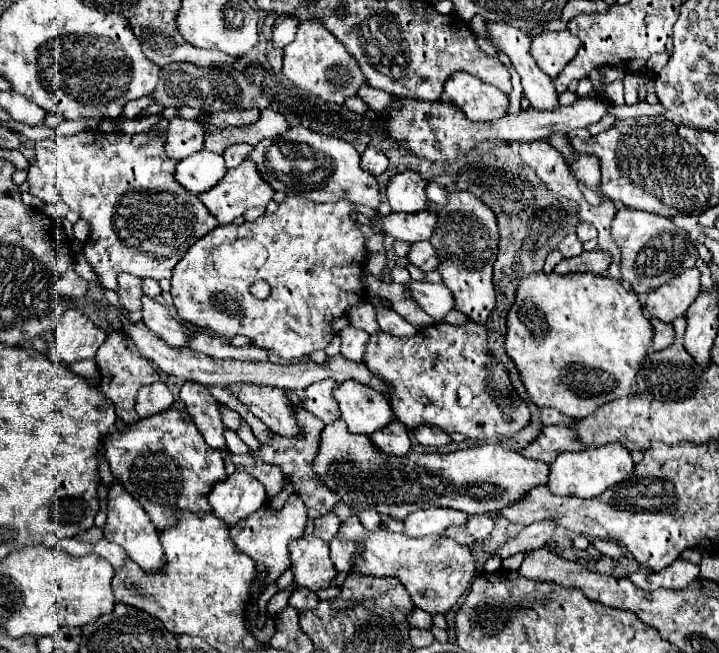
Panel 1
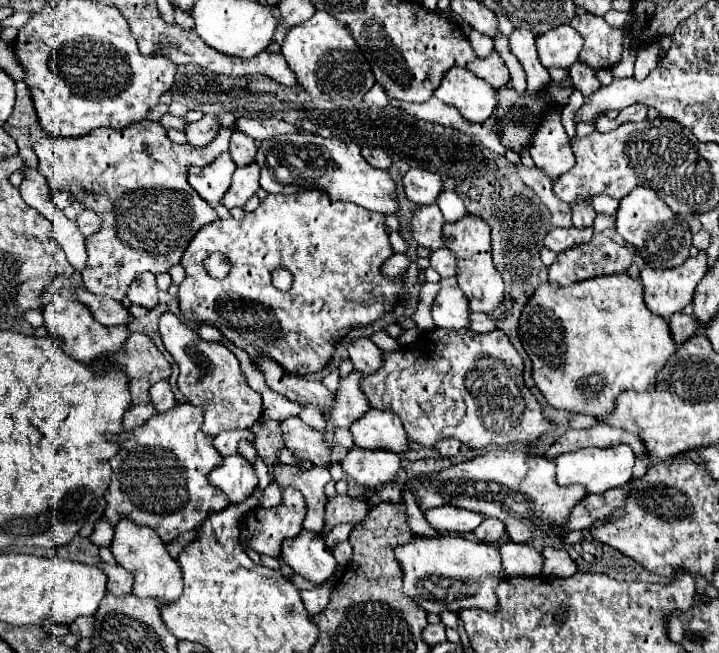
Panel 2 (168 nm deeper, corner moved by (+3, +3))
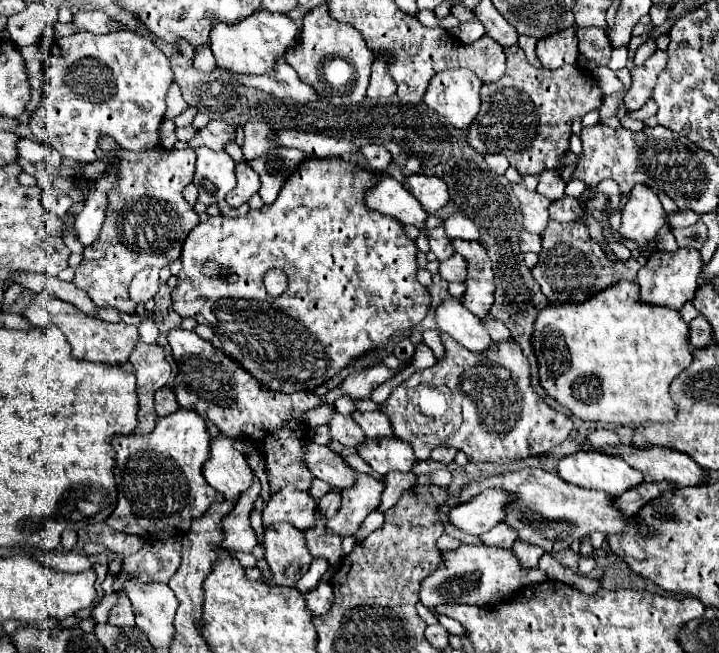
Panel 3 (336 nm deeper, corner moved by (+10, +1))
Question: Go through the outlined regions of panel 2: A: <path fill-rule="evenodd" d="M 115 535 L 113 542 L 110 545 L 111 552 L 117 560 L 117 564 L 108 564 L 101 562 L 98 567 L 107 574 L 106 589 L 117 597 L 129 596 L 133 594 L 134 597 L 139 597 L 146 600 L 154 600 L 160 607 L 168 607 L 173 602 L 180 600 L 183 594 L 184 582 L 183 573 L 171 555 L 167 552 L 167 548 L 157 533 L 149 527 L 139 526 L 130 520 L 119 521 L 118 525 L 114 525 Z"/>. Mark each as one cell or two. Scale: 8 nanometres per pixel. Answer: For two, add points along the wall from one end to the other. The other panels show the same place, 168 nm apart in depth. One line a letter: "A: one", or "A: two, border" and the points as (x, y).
A: two, border (117, 564), (123, 567), (132, 577), (132, 593)

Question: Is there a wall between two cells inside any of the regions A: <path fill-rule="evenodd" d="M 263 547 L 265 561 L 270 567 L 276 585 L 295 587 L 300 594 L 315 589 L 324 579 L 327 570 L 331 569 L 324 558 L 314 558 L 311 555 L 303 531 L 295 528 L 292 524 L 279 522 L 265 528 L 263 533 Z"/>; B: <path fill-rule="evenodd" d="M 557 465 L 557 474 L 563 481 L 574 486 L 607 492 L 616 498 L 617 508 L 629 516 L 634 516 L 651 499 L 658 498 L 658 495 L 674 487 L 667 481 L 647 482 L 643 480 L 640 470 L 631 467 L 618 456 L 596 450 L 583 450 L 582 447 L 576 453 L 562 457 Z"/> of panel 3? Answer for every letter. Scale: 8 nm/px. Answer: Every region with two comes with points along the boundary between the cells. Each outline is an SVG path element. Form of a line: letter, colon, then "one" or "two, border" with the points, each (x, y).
A: two, border (314, 558), (307, 571), (295, 586)
B: two, border (642, 479), (637, 485), (630, 487), (616, 498)

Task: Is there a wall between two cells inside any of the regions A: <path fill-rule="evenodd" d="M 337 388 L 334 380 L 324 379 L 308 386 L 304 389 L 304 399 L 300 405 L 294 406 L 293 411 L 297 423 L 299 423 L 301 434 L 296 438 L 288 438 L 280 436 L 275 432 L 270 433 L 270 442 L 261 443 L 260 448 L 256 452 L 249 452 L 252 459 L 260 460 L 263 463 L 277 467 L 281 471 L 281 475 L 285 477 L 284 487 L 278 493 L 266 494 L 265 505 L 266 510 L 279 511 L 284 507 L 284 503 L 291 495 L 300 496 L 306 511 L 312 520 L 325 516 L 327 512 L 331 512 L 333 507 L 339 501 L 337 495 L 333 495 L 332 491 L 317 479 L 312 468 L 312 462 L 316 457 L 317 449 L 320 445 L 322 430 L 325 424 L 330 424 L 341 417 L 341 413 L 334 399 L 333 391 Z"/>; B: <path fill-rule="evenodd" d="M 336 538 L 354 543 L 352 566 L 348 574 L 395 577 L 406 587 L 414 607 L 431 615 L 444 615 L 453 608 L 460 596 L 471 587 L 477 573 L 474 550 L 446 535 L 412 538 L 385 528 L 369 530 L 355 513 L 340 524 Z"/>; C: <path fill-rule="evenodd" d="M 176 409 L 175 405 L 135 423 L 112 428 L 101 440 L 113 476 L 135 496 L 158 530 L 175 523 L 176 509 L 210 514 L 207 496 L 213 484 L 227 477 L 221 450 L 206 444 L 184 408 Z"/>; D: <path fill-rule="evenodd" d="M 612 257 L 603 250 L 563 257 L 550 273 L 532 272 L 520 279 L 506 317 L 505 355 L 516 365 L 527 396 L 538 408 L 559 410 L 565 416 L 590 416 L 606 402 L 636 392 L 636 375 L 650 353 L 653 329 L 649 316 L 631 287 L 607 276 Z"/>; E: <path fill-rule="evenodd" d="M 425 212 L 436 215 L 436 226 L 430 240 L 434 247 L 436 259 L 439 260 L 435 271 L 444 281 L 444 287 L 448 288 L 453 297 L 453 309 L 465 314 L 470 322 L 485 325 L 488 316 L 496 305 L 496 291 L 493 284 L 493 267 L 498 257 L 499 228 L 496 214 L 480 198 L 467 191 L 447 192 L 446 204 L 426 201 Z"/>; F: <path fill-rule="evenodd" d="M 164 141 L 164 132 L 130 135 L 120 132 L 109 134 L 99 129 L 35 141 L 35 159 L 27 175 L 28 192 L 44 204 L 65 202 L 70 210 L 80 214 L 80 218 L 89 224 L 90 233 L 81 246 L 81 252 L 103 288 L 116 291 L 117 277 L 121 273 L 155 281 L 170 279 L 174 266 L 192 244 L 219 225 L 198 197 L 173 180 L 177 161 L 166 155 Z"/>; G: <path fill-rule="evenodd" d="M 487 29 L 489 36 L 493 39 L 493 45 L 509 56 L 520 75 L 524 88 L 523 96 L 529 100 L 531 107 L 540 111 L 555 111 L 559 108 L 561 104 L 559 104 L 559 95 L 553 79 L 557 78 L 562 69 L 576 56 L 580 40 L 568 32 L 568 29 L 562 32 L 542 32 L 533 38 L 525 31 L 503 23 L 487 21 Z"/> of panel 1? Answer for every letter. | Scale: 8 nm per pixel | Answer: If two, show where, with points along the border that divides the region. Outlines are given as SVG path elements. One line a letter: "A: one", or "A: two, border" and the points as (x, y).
A: two, border (300, 404), (305, 410), (315, 415), (324, 425)
B: one
C: one
D: two, border (553, 271), (560, 274), (590, 272), (606, 275)
E: one
F: one
G: two, border (531, 38), (529, 54), (535, 63), (552, 79)

